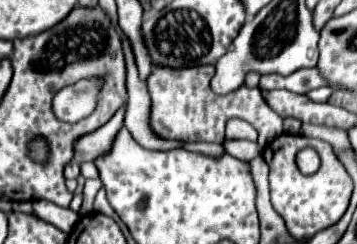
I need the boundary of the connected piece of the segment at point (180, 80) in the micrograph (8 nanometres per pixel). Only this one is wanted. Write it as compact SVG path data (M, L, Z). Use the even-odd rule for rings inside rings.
M154 65L152 73L146 79L146 87L152 99L150 107L150 127L152 131L162 139L174 139L174 141L218 141L224 139L224 125L228 119L238 117L248 121L256 127L260 133L258 143L266 147L274 137L282 135L282 117L274 113L258 87L238 87L234 93L228 93L224 97L216 95L210 89L210 79L214 77L216 67L214 65L202 65L202 67L162 67Z

